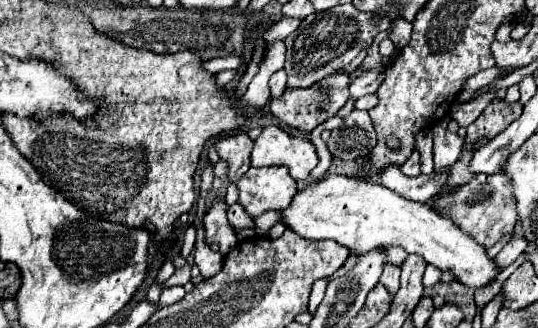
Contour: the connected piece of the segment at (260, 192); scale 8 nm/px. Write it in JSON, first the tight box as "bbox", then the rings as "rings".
{"bbox":[238,167,296,217],"rings":[[[250,167],[238,181],[238,203],[250,213],[250,217],[256,217],[266,211],[282,211],[290,205],[292,197],[296,193],[296,181],[290,177],[288,167]]]}

